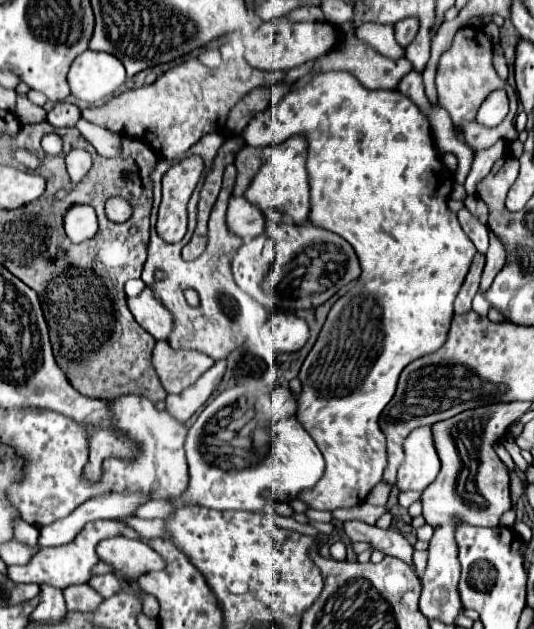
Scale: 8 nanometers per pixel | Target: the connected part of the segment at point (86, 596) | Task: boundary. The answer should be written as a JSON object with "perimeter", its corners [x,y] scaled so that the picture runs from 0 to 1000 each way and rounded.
{"perimeter":[[[150,928],[150,932],[120,935],[120,954],[124,954],[127,970],[169,973],[184,967],[184,960],[191,957],[191,948],[184,948],[184,941],[172,941],[165,928]]]}

